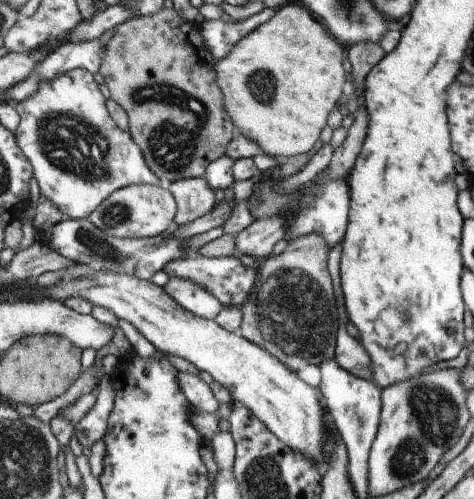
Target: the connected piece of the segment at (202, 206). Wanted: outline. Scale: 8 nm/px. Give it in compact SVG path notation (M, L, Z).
M204 177L182 178L169 187L178 203L174 225L183 226L215 210L220 193L214 192Z

